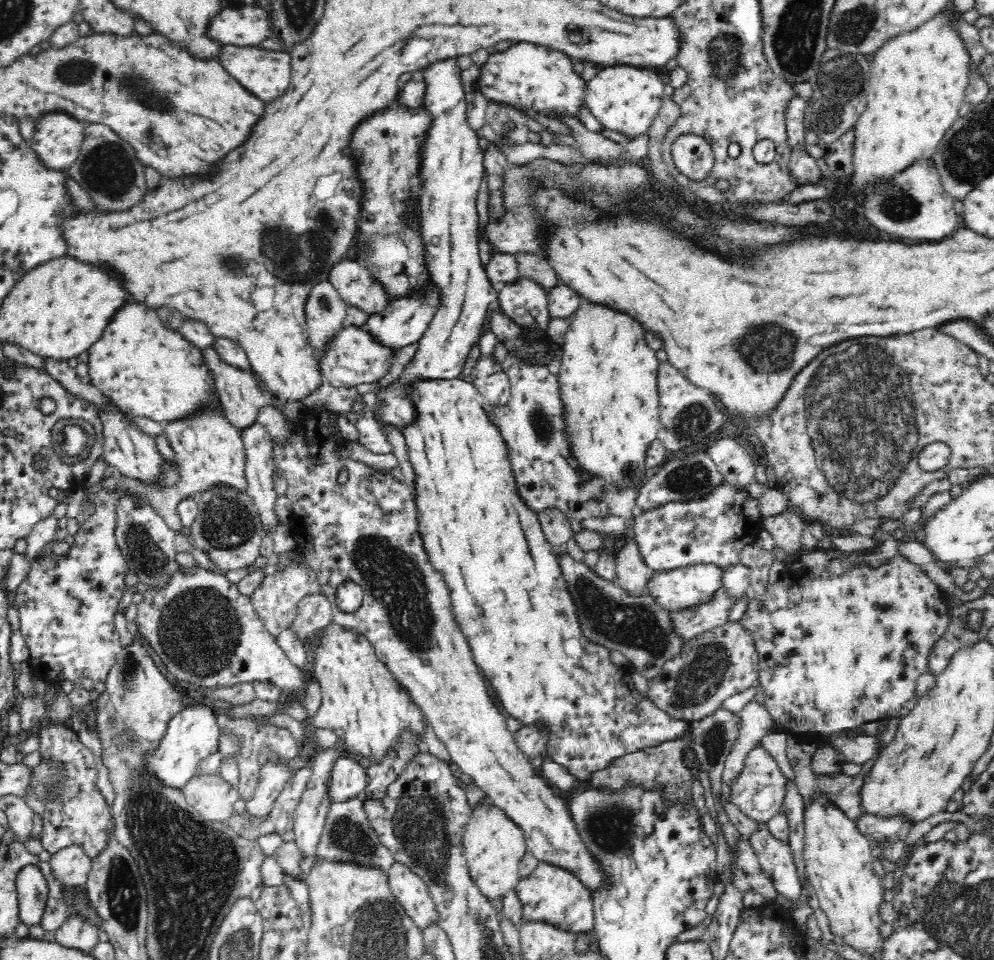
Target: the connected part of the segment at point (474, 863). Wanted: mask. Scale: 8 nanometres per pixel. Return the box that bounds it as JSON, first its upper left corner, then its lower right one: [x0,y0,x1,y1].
[461,795,527,900]

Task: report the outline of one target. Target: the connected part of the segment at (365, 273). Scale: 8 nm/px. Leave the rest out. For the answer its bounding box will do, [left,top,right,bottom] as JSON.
[327,258,389,312]

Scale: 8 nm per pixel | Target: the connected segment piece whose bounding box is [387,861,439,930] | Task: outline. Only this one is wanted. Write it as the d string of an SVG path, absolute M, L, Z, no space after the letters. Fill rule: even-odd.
M394 862L388 870L388 887L405 912L422 930L439 920L427 885L402 862Z

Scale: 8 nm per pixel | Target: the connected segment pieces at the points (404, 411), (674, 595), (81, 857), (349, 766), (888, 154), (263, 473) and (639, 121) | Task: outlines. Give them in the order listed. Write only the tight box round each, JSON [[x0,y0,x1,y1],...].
[[376,59,498,430],[646,564,723,611],[49,844,93,886],[328,754,368,802],[850,5,973,190],[239,421,278,535],[586,62,666,139]]

